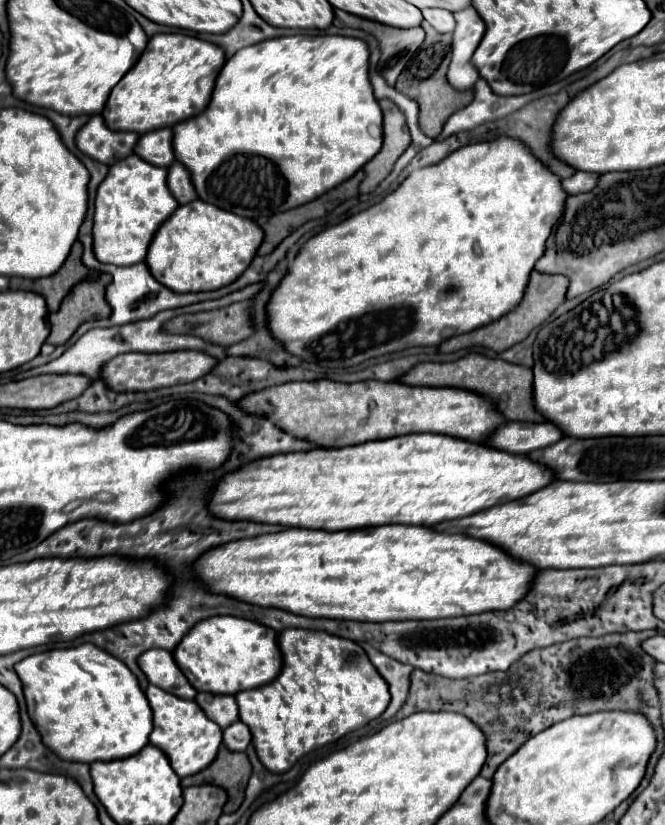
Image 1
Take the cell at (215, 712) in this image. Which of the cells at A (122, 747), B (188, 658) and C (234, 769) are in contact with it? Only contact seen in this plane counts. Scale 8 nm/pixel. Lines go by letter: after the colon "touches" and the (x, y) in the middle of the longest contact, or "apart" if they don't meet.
A: apart
B: touches (216, 694)
C: apart

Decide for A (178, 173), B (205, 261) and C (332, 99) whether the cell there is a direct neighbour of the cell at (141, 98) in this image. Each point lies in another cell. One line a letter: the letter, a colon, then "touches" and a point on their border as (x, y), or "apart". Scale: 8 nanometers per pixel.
A: apart
B: apart
C: touches (208, 99)

